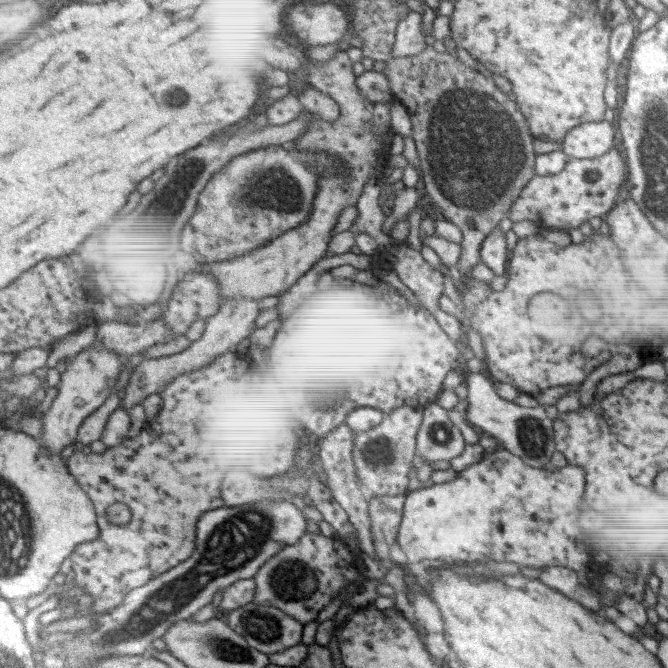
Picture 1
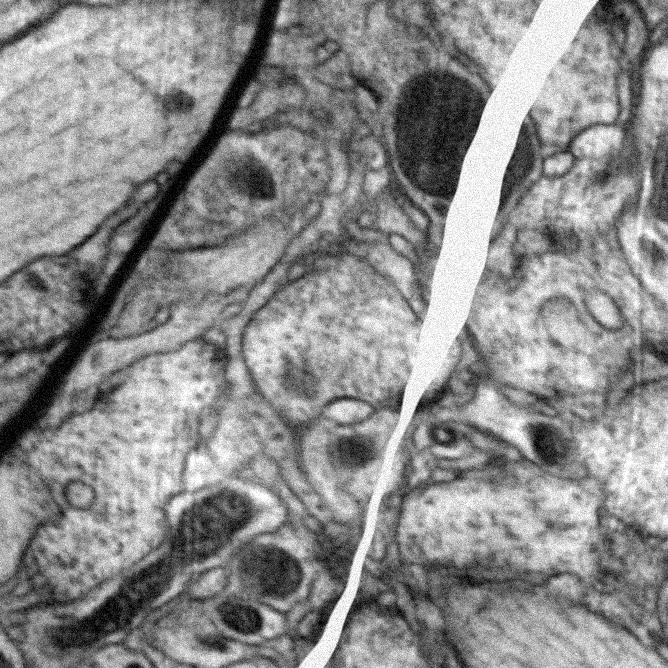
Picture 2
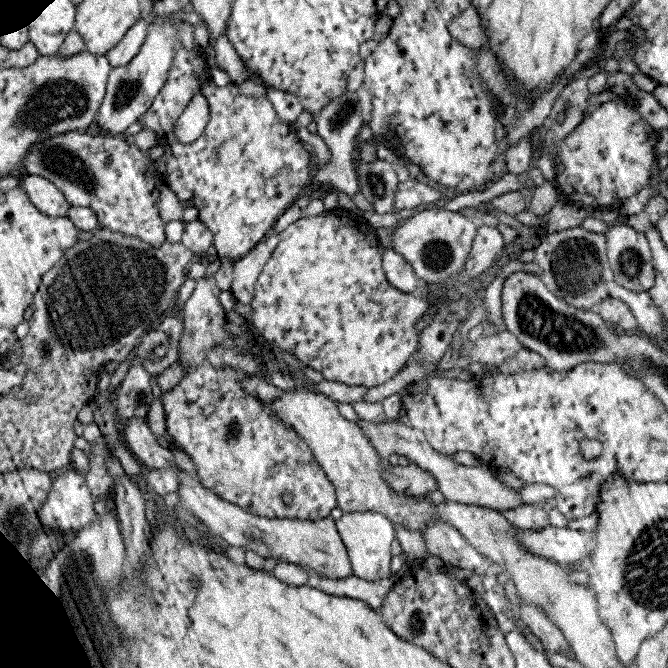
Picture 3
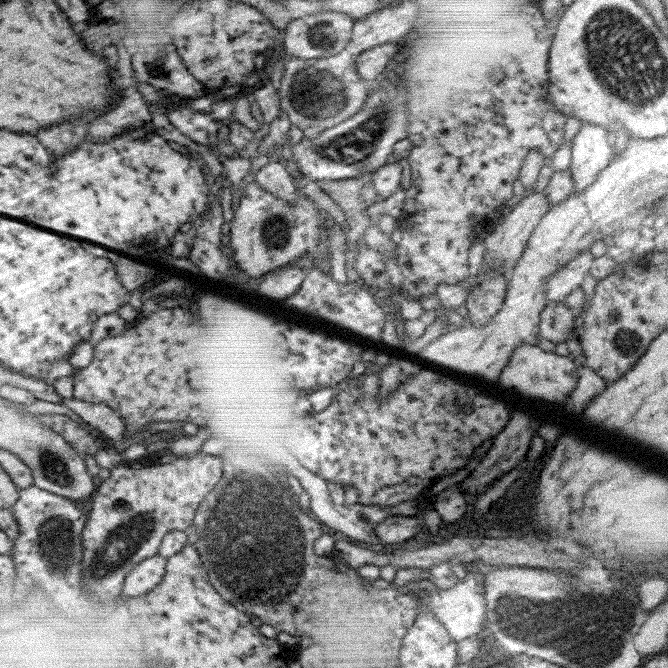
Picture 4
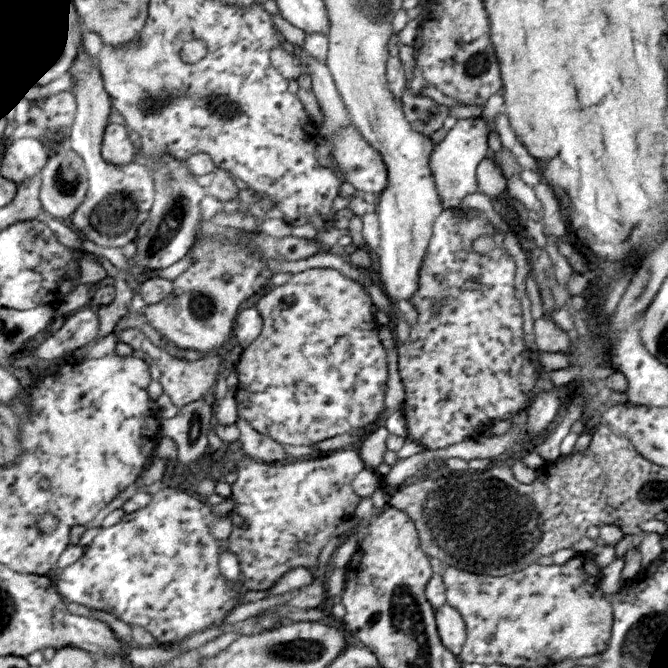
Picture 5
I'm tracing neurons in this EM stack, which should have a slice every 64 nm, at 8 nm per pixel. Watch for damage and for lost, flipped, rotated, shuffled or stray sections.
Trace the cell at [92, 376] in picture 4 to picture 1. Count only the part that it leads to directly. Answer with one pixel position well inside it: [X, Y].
[533, 355]

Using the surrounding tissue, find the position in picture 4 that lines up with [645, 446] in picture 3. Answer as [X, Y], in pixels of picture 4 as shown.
[506, 62]

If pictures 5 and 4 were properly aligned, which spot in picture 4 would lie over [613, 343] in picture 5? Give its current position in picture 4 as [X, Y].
[480, 556]

